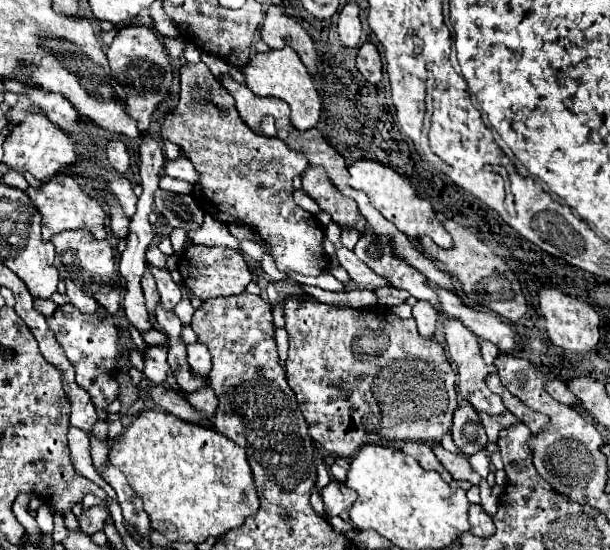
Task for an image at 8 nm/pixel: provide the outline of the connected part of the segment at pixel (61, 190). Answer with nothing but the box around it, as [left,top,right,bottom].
[25,173,109,239]

